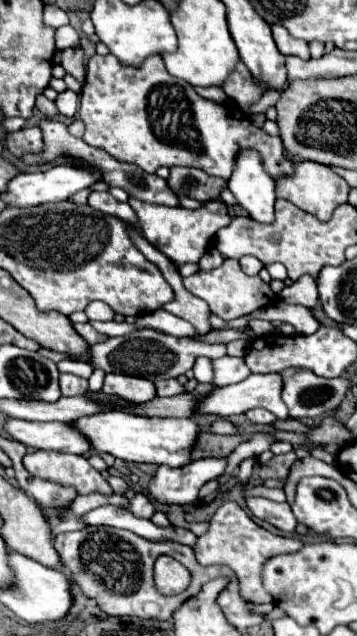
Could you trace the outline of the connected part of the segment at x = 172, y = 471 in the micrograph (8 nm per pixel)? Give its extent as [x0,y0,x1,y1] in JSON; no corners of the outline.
[149,458,227,504]

